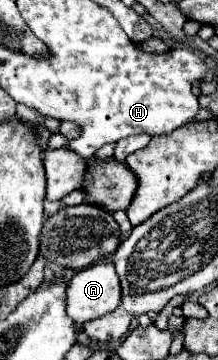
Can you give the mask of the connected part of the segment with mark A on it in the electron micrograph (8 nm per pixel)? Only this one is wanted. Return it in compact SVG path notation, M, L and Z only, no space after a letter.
M99 261L81 269L67 289L67 313L83 327L89 319L97 319L121 303L121 283L111 261Z

